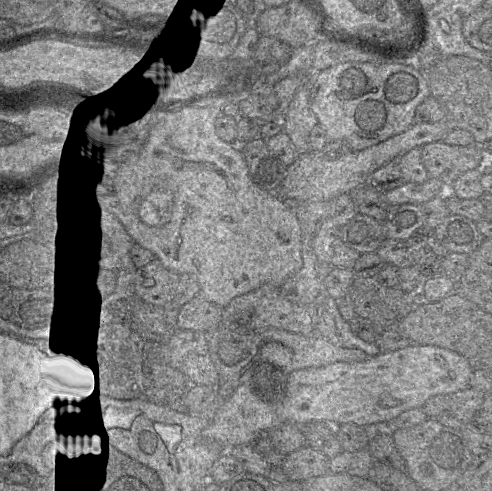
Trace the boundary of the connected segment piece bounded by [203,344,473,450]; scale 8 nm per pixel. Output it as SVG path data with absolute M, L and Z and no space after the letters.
M416 344L406 348L385 351L359 362L335 362L321 367L293 371L287 382L285 397L278 403L270 403L253 393L247 386L237 387L219 407L203 437L217 442L226 450L252 444L262 431L292 422L301 426L313 421L334 421L340 425L368 426L396 419L403 412L424 406L427 400L439 394L454 394L470 387L472 367L461 354L435 345Z

